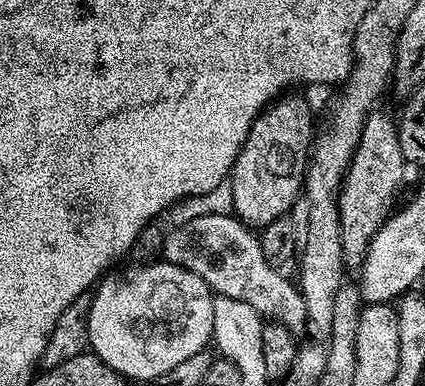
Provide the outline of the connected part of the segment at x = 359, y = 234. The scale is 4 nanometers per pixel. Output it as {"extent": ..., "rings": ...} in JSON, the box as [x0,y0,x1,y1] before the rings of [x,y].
{"extent":[338,109,404,268],"rings":[[[381,109],[371,111],[364,121],[360,141],[350,159],[342,185],[338,188],[340,245],[342,262],[347,268],[361,268],[374,235],[394,214],[394,202],[402,187],[402,167],[404,160],[398,140],[397,122],[393,118],[390,120]]]}

